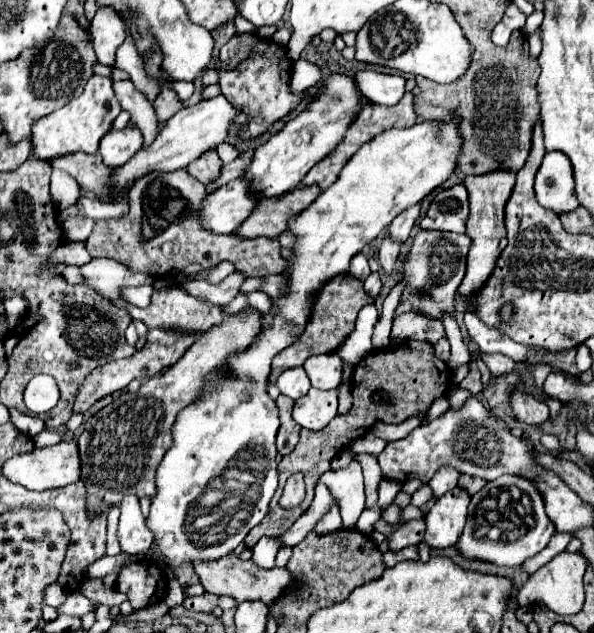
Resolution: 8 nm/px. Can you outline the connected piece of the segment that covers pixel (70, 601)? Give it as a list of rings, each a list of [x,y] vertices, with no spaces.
[[[70,592],[68,598],[66,598],[66,602],[64,602],[60,608],[56,608],[58,616],[64,616],[64,614],[84,616],[84,614],[88,614],[90,610],[92,610],[90,600],[88,600],[84,594],[80,594],[80,592]]]

